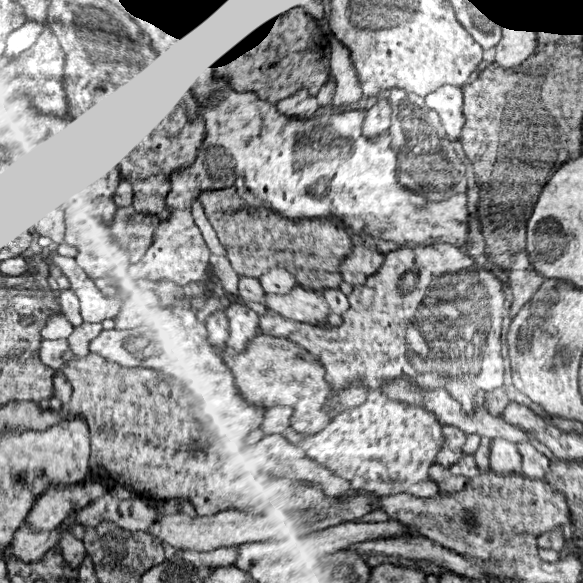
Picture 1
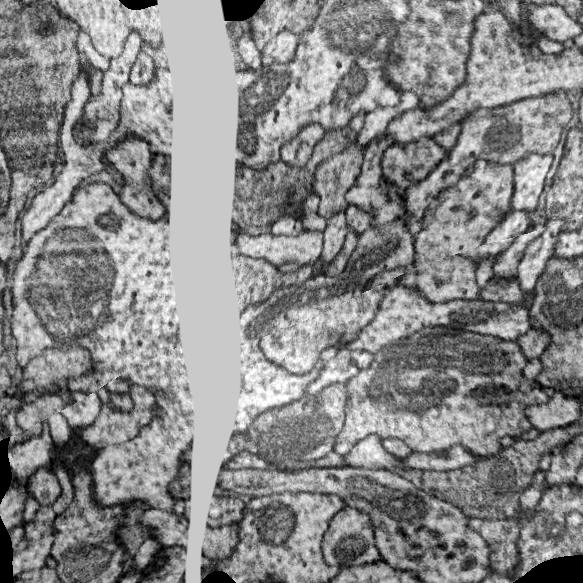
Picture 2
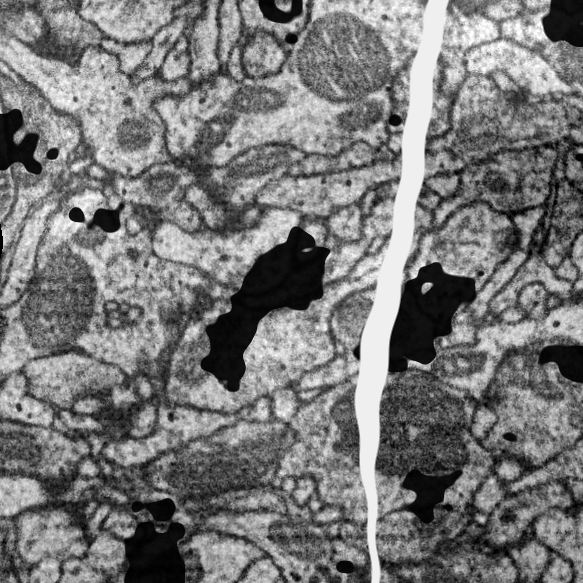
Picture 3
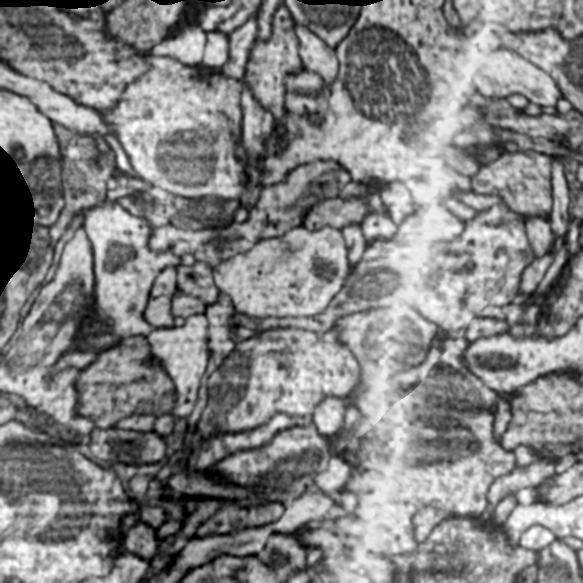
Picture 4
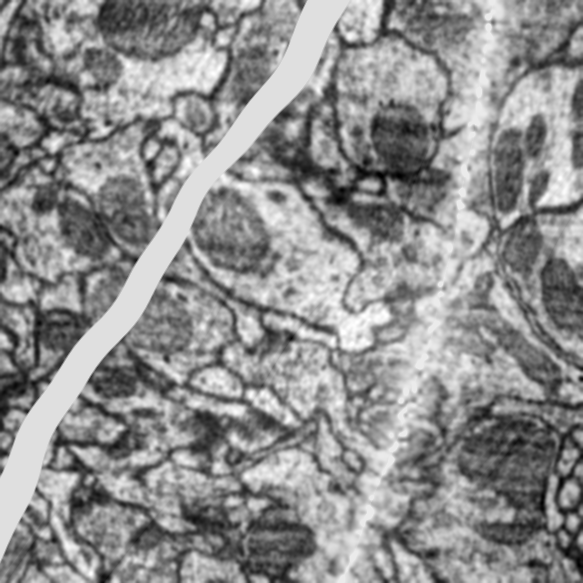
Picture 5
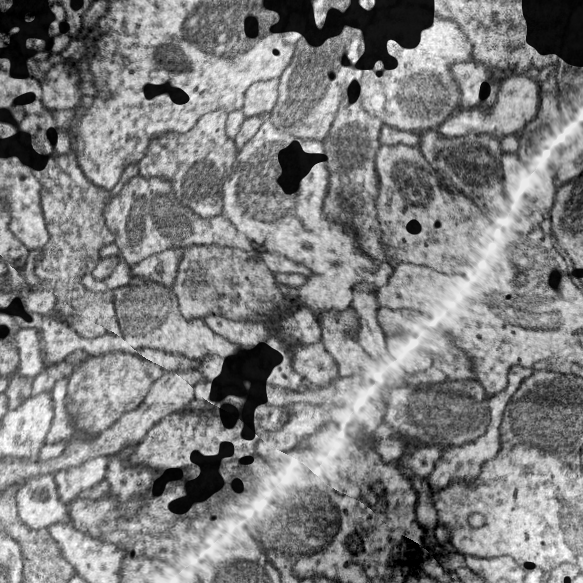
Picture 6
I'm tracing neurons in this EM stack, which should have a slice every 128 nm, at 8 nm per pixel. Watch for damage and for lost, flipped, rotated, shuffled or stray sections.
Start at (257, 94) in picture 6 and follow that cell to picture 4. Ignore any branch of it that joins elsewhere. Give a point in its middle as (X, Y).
(279, 209)

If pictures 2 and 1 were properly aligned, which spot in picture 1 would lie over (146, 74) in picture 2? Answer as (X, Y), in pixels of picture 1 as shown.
(372, 104)

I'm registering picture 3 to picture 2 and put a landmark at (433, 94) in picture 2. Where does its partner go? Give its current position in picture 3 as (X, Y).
(433, 143)

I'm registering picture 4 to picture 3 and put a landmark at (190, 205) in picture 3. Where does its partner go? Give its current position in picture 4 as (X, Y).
(250, 238)

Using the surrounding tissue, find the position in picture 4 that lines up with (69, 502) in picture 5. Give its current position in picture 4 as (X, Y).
(504, 531)

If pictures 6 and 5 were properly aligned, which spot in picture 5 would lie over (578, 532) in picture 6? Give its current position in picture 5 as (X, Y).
(542, 572)

